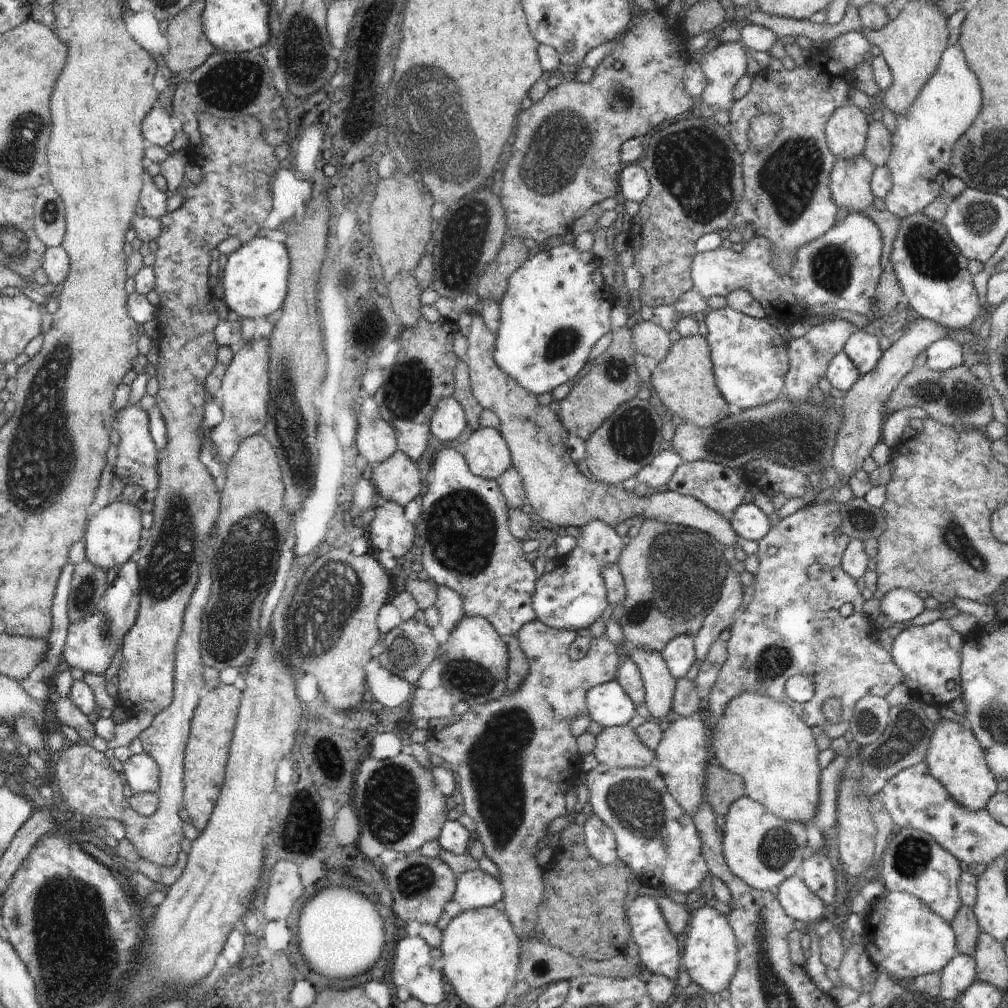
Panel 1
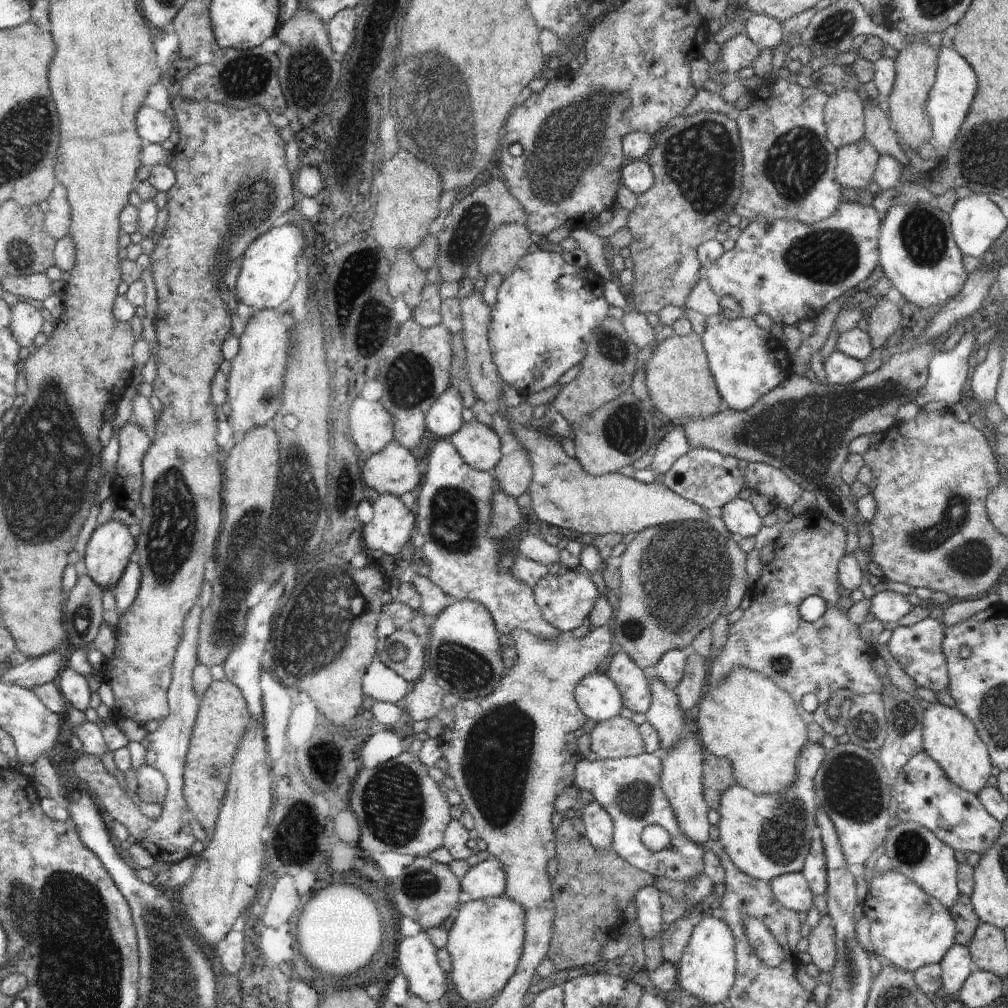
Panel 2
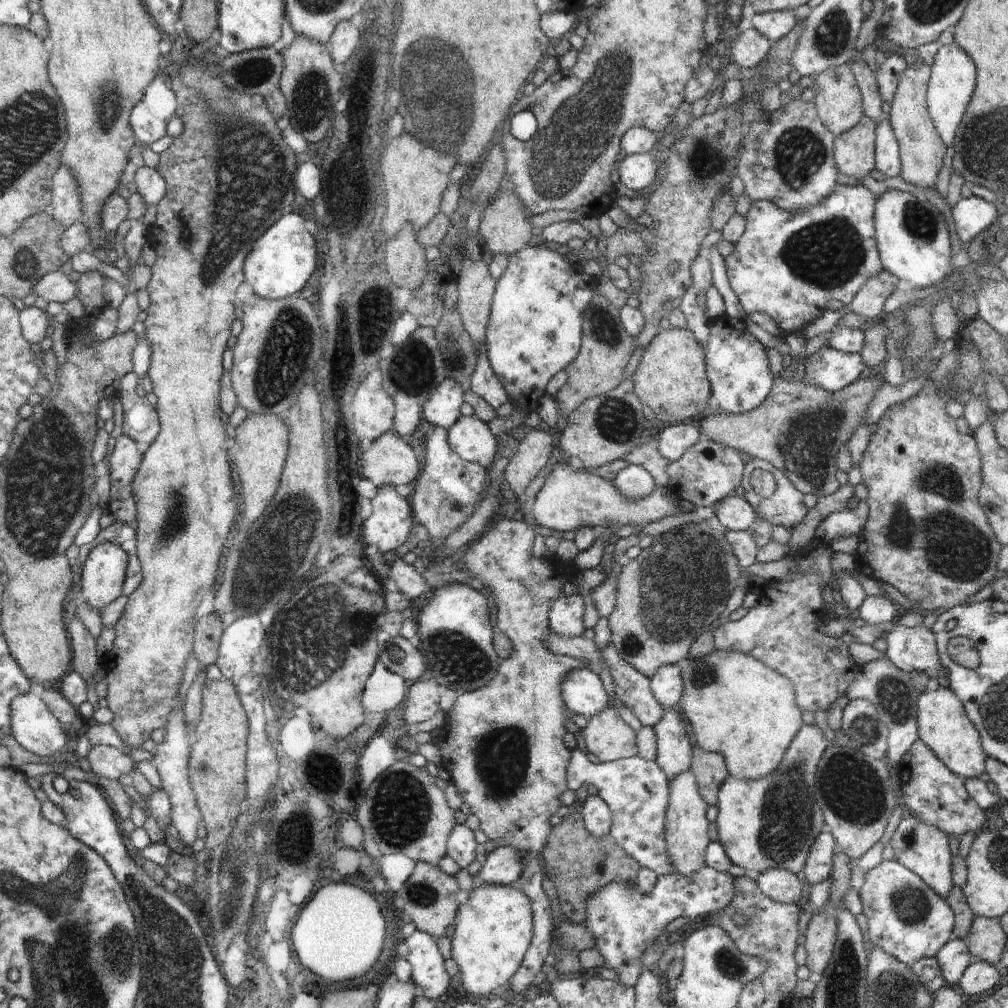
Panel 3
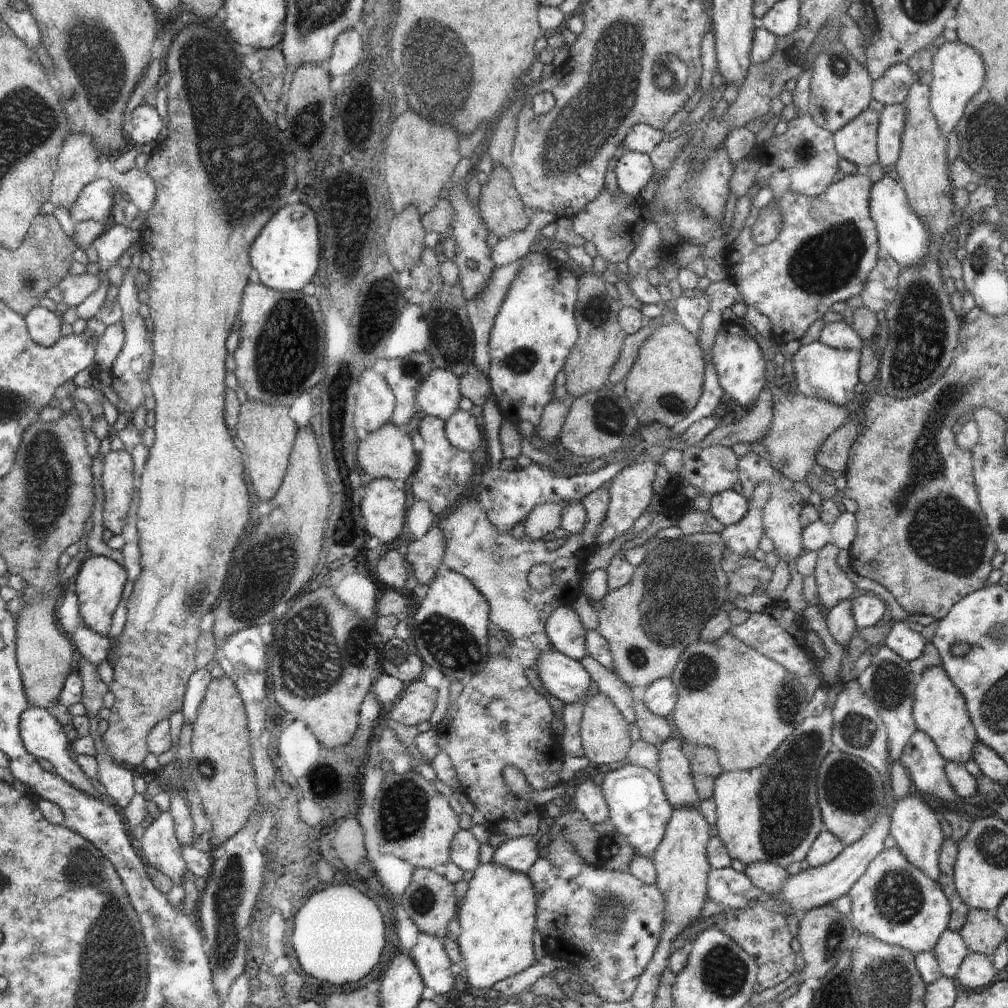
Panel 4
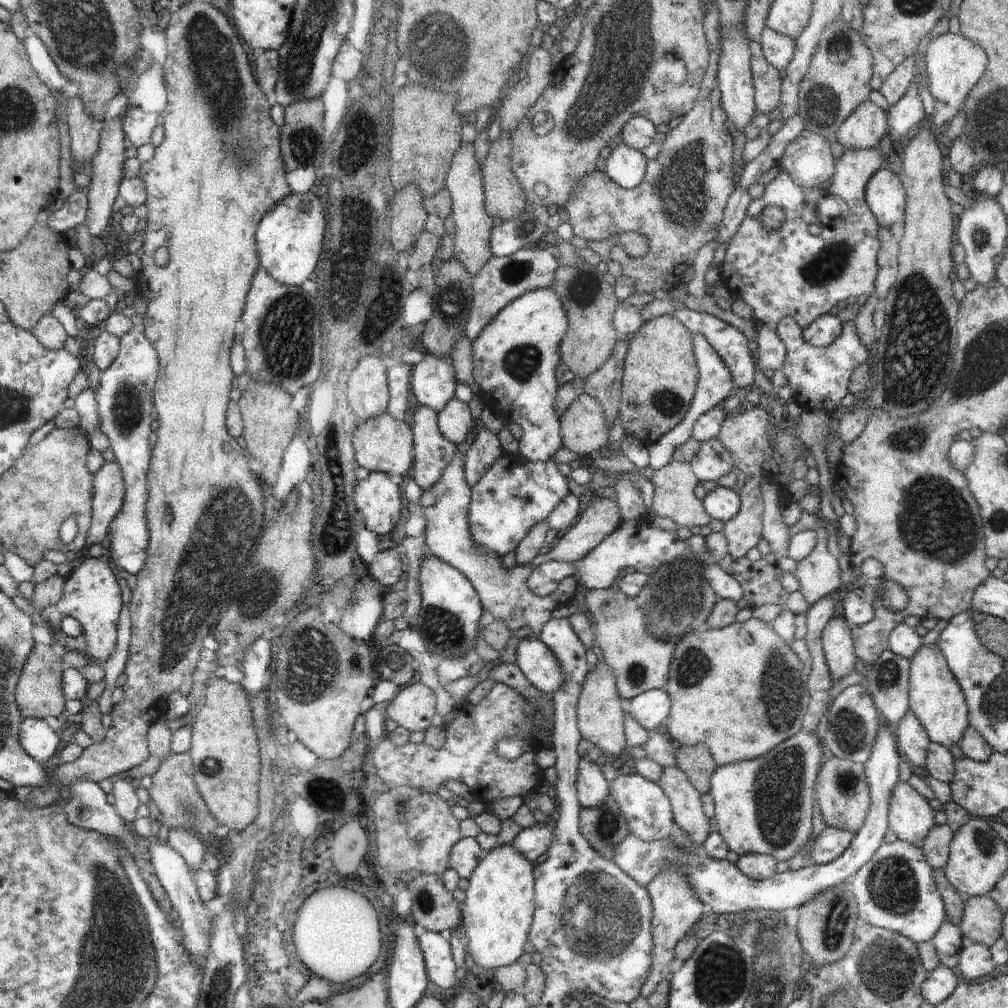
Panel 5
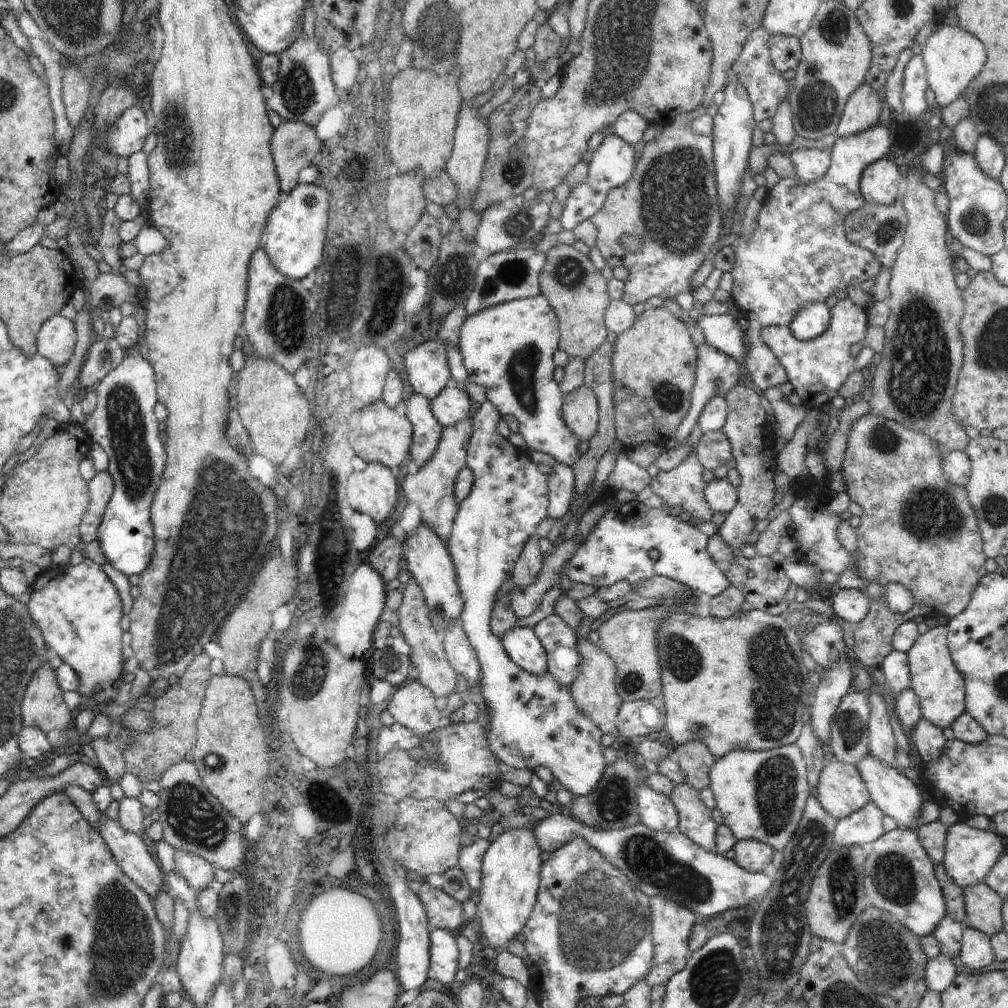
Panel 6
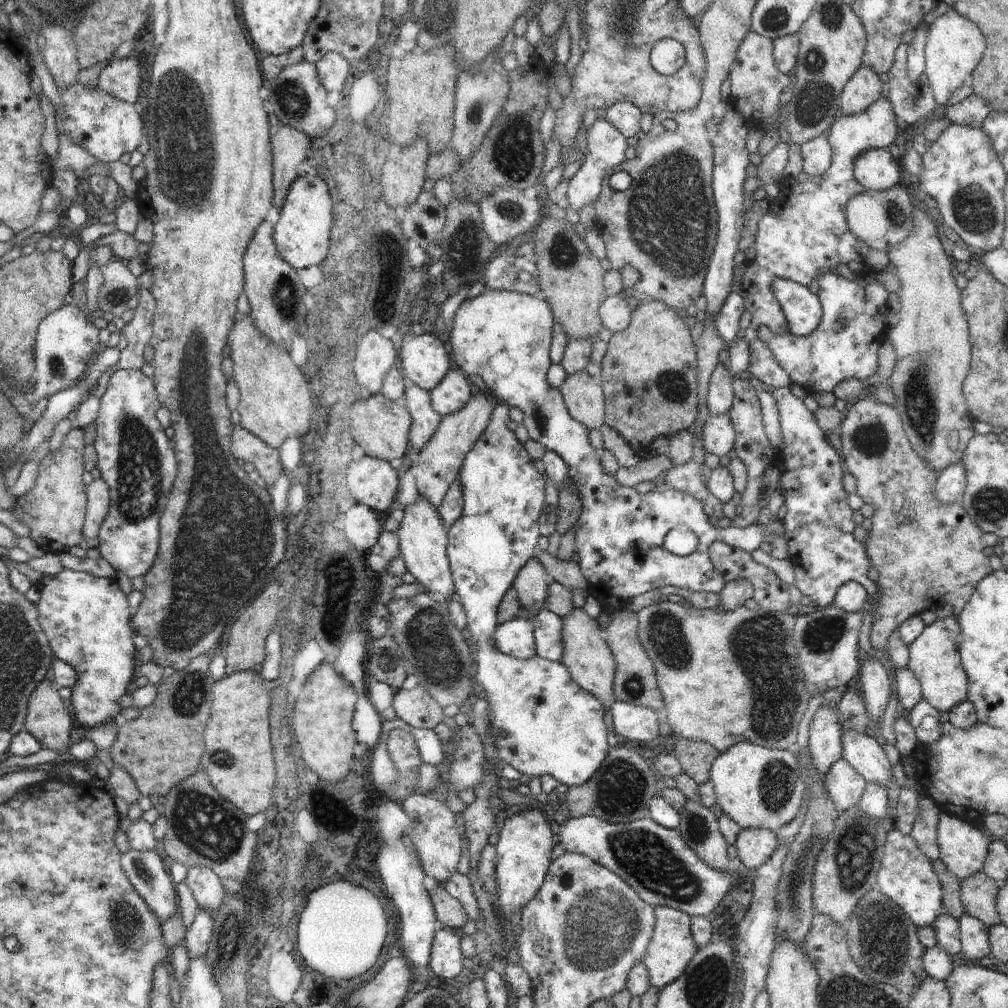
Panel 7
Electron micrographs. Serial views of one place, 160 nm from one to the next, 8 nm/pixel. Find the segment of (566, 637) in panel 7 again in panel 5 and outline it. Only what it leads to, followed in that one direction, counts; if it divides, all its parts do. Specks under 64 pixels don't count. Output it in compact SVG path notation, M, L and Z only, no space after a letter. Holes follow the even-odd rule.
M598 662L585 677L577 702L577 726L581 739L595 744L602 753L612 756L620 756L627 752L630 745L625 736L623 708L624 705L620 702L612 670L605 662Z

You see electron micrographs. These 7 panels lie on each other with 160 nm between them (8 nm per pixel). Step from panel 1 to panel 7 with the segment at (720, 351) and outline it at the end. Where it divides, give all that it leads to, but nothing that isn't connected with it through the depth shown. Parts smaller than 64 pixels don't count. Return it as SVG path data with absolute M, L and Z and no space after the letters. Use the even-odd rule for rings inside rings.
M731 291L714 320L718 334L729 346L740 338L742 330L739 328L738 322L744 311L745 306L742 296L737 291Z

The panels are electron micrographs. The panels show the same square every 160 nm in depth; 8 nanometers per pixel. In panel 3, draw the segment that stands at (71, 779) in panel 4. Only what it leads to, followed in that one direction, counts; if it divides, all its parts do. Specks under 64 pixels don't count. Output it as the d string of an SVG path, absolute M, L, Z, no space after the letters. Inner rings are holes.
M32 692L13 700L11 734L24 750L40 758L50 758L58 752L65 754L68 744L61 722Z

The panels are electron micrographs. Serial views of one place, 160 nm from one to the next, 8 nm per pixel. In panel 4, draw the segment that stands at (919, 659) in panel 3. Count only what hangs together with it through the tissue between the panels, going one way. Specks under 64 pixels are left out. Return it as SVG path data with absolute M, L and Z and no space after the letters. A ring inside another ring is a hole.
M902 622L890 625L890 631L883 640L883 646L890 648L904 660L912 662L922 656L926 644L920 633L912 631L908 622Z

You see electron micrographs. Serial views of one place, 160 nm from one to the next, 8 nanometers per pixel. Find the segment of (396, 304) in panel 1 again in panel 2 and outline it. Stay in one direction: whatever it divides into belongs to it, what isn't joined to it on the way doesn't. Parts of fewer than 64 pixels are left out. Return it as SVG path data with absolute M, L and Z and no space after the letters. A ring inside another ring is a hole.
M398 249L388 273L388 290L392 298L402 298L413 310L422 300L425 272L416 264L412 253Z

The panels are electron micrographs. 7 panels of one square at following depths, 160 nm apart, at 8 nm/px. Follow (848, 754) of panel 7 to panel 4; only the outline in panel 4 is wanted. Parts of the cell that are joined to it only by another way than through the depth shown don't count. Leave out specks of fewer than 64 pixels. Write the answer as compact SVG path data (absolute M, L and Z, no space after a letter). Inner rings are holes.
M906 795L896 801L891 814L890 830L898 850L915 864L916 868L937 882L942 874L939 867L939 850L945 838L934 811L922 798Z

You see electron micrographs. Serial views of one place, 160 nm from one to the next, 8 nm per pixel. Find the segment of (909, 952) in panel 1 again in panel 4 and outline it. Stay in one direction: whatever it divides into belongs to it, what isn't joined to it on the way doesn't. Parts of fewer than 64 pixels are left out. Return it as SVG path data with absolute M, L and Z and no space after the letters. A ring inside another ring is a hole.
M897 847L884 849L877 854L865 874L852 885L848 895L852 906L848 917L857 934L869 934L886 944L907 948L913 955L932 951L940 935L948 929L951 906L941 886L916 868Z

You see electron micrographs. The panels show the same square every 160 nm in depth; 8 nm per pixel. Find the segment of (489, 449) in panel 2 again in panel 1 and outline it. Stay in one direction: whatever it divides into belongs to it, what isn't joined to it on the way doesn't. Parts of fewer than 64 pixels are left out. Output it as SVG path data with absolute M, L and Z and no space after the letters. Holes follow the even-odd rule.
M478 427L464 442L462 456L476 476L495 481L513 466L506 441L496 429Z

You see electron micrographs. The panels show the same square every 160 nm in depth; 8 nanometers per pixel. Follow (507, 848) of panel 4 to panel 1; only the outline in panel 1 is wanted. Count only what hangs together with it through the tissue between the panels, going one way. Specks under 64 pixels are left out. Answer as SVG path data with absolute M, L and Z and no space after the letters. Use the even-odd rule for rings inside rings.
M480 868L460 873L456 877L453 900L460 906L460 912L494 907L496 902L503 899L500 881Z

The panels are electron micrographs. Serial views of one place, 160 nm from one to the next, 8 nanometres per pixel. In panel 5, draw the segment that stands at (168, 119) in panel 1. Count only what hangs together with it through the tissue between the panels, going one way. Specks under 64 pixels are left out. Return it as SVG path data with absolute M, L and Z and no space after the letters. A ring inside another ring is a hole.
M129 106L128 112L123 117L123 134L129 146L140 148L151 142L151 136L157 127L157 115L146 113L142 108Z

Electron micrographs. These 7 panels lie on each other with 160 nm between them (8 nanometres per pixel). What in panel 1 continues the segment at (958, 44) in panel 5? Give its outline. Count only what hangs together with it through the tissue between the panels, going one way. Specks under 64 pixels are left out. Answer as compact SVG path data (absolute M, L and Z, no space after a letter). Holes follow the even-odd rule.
M948 45L936 72L922 87L909 112L897 118L896 133L891 133L893 147L885 165L893 185L883 198L886 211L903 219L922 211L936 200L942 184L950 176L949 160L954 143L970 128L980 112L980 88L962 49L958 45Z

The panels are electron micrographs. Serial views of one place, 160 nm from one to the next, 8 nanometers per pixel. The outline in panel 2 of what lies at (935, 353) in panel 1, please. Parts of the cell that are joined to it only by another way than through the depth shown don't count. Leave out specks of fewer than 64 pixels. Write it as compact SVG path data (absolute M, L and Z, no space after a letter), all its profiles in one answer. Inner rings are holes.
M965 332L960 341L955 345L951 352L939 352L931 358L929 362L928 378L925 385L918 391L915 403L923 408L928 402L939 401L947 402L948 407L953 406L961 400L961 392L967 386L971 369L968 365L968 358L975 350L975 336L971 332Z

